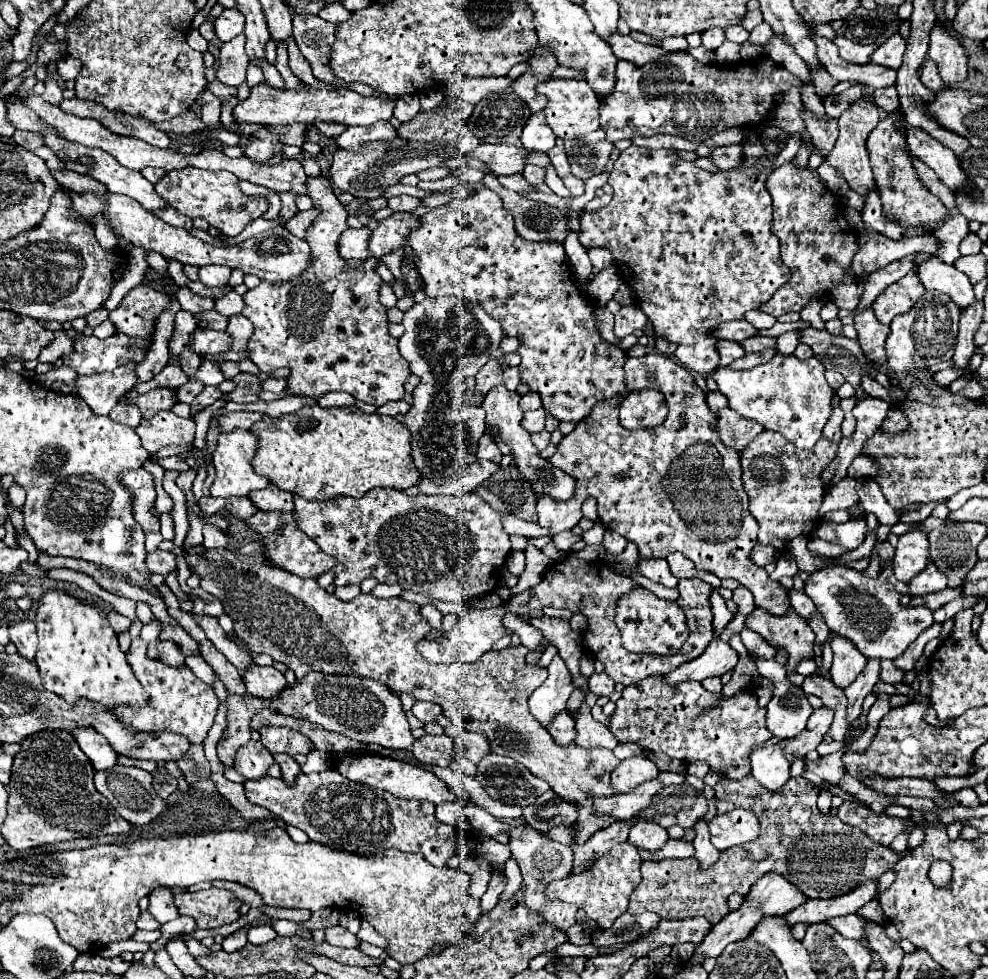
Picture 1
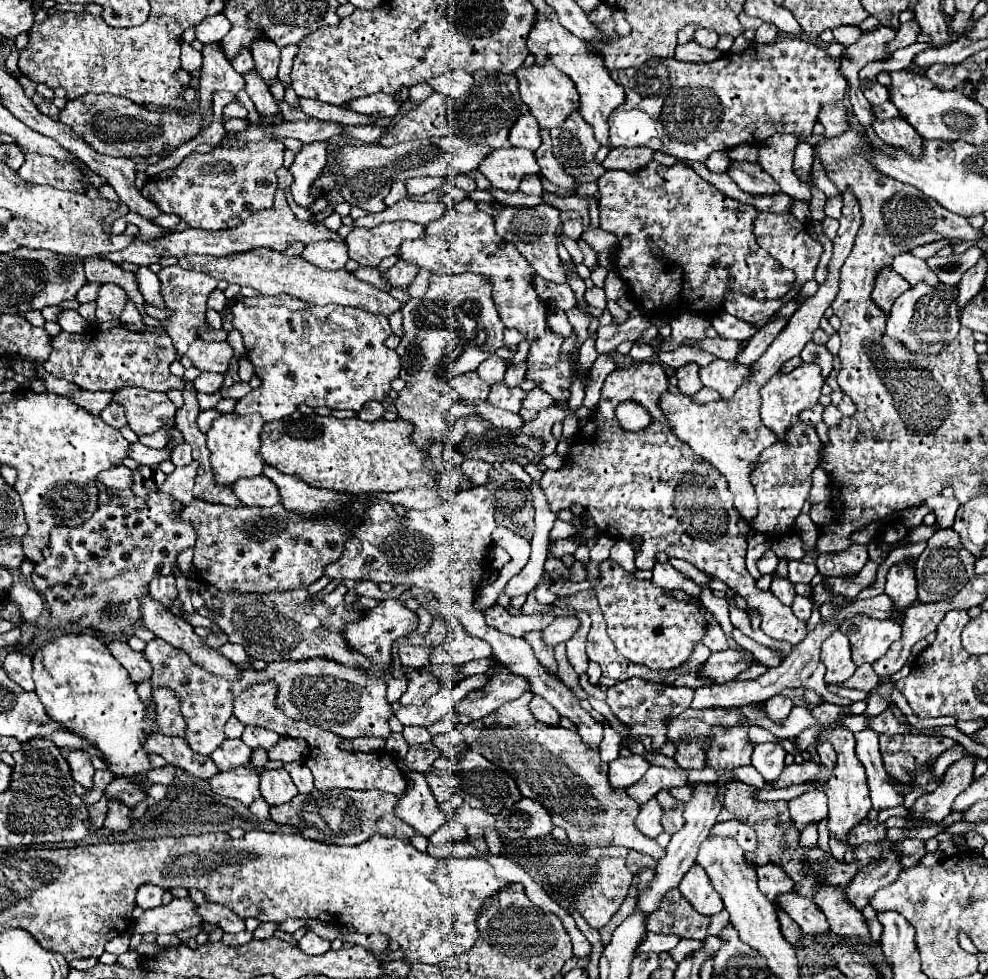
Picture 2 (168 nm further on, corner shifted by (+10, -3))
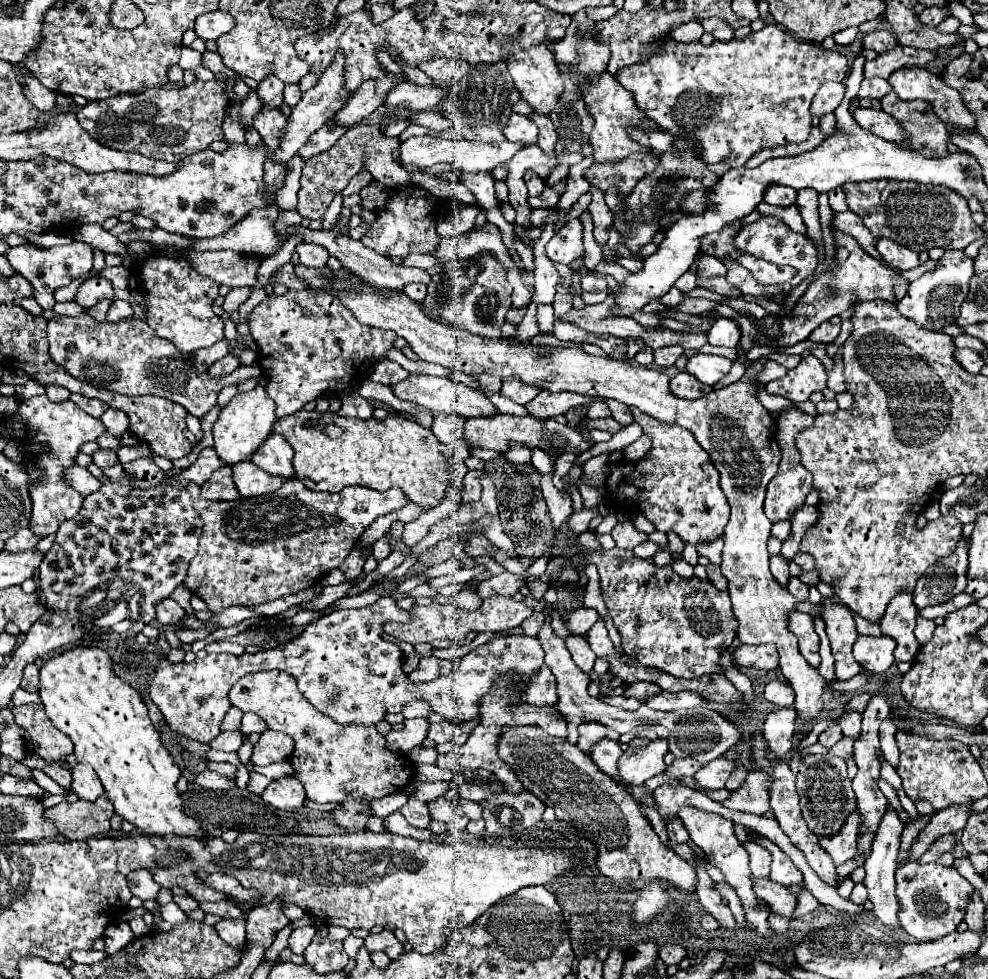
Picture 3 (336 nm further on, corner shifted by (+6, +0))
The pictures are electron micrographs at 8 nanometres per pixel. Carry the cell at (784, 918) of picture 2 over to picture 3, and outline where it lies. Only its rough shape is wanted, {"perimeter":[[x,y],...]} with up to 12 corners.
{"perimeter":[[770,915],[770,925],[774,931],[786,933],[792,919],[784,915]]}

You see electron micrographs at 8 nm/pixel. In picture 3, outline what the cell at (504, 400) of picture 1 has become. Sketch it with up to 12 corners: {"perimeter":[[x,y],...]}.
{"perimeter":[[514,377],[502,381],[504,397],[526,405],[542,387],[526,385]]}

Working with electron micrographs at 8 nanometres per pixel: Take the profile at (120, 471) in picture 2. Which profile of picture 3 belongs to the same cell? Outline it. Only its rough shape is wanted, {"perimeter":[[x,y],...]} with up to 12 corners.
{"perimeter":[[110,449],[96,451],[94,463],[100,469],[120,463],[118,455]]}

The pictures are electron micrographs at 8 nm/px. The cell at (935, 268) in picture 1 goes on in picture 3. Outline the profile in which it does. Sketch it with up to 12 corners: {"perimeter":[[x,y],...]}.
{"perimeter":[[880,239],[876,249],[884,261],[900,271],[920,263],[918,253]]}

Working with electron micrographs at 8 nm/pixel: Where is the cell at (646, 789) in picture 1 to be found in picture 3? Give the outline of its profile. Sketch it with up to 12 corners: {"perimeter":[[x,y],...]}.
{"perimeter":[[676,759],[664,769],[670,779],[692,777],[700,763],[690,759]]}

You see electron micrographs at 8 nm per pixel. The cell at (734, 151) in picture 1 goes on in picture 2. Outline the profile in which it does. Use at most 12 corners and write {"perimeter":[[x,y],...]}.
{"perimeter":[[732,162],[728,174],[750,194],[778,194],[760,164]]}

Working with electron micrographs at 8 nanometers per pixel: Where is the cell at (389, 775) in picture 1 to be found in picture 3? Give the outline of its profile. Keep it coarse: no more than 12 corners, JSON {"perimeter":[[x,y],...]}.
{"perimeter":[[288,673],[244,675],[228,697],[294,739],[316,803],[374,801],[412,781],[376,727],[314,711]]}

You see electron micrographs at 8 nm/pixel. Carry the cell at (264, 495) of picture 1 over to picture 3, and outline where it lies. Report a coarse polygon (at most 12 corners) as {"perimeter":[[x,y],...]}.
{"perimeter":[[252,461],[236,463],[236,489],[242,497],[276,491],[282,479]]}

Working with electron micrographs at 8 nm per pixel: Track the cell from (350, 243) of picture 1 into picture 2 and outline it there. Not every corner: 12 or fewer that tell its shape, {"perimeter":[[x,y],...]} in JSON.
{"perimeter":[[310,242],[300,254],[322,270],[340,270],[348,260],[342,242]]}

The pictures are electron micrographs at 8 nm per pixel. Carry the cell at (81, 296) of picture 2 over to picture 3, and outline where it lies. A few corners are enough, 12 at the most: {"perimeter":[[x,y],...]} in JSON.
{"perimeter":[[76,302],[56,303],[53,311],[76,317],[85,309]]}

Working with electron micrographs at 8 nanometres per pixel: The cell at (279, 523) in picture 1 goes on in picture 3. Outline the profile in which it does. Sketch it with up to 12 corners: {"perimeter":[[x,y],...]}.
{"perimeter":[[400,489],[206,501],[184,585],[256,607],[342,565]]}

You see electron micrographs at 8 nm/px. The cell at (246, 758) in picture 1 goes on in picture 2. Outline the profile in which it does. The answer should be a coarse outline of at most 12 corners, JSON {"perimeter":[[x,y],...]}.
{"perimeter":[[226,738],[210,758],[218,770],[248,764],[252,750]]}

